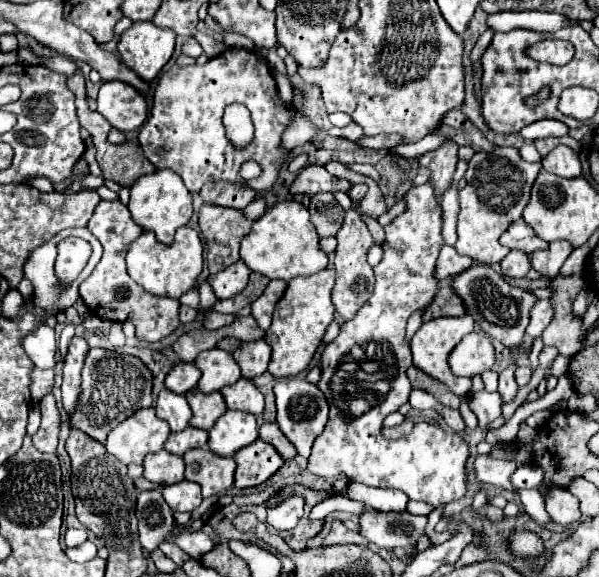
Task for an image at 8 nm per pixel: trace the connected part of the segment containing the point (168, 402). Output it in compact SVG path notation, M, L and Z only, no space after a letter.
M162 389L158 395L158 401L156 401L156 415L160 419L168 421L170 429L176 433L176 431L182 431L188 427L192 409L184 395L172 393L170 389Z

